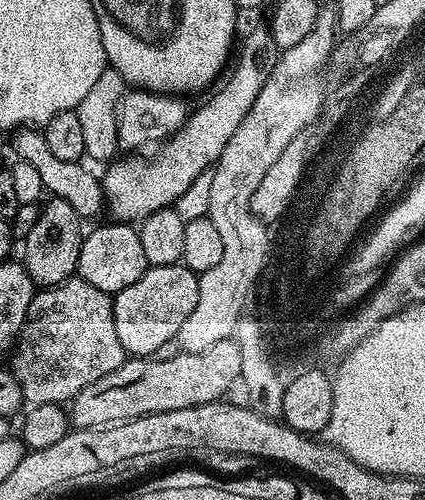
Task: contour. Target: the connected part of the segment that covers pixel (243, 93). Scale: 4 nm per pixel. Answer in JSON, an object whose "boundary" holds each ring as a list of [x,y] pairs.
{"boundary":[[[253,28],[250,30],[249,33],[246,34],[245,37],[242,35],[239,40],[239,52],[241,48],[241,54],[238,56],[236,55],[235,63],[232,65],[231,71],[228,73],[229,81],[226,82],[225,85],[222,86],[221,89],[218,90],[217,93],[214,94],[213,97],[210,98],[209,101],[206,102],[206,104],[201,104],[198,106],[198,108],[194,107],[192,111],[190,111],[189,117],[183,122],[183,126],[181,129],[179,129],[178,132],[176,132],[175,135],[172,136],[172,138],[165,143],[162,143],[160,147],[158,147],[156,150],[158,152],[153,152],[150,154],[149,157],[146,158],[146,160],[140,160],[140,155],[137,154],[129,154],[126,156],[129,156],[126,158],[126,160],[120,160],[120,158],[114,159],[112,163],[108,165],[109,168],[105,172],[105,176],[102,175],[100,177],[101,182],[101,188],[105,192],[105,198],[103,201],[104,207],[107,209],[109,208],[109,212],[114,221],[117,222],[140,222],[145,219],[145,217],[149,216],[151,213],[153,213],[155,210],[159,210],[160,208],[168,208],[170,206],[176,205],[177,199],[181,197],[183,194],[183,190],[187,190],[187,186],[191,186],[191,182],[195,182],[195,178],[199,178],[200,176],[206,175],[207,170],[212,169],[213,165],[217,163],[218,158],[221,157],[221,151],[223,150],[223,146],[227,146],[227,142],[231,138],[231,134],[235,134],[235,130],[239,126],[239,122],[243,122],[243,118],[247,114],[247,110],[251,110],[251,106],[255,102],[255,98],[259,94],[259,90],[263,86],[263,82],[267,82],[267,78],[271,74],[271,70],[275,66],[275,62],[277,61],[278,55],[279,55],[279,49],[277,47],[277,43],[275,42],[275,38],[272,34],[268,32],[268,30],[262,30],[261,32],[257,28]]]}

